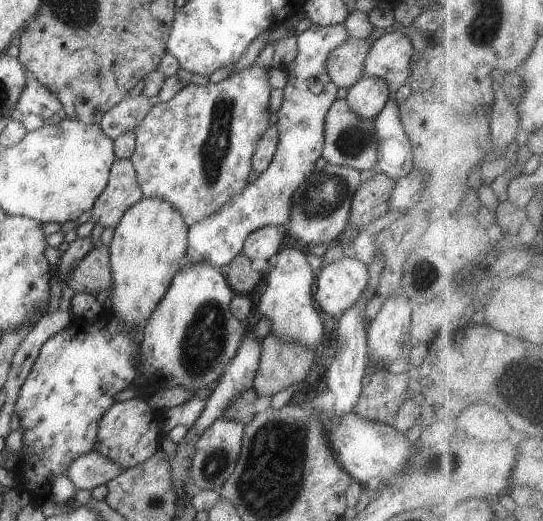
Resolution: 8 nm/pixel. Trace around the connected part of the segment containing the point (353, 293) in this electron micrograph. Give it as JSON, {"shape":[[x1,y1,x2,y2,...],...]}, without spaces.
{"shape":[[343,258,331,264,324,263,317,275,315,303,331,317,340,317,363,295,369,283,369,265,350,258]]}

